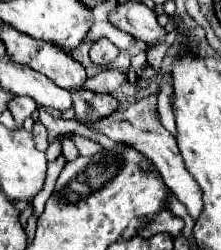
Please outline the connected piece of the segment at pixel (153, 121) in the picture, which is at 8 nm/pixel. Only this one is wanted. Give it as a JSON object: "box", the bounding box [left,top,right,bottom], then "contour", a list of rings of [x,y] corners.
{"box":[89,95,203,219],"contour":[[[157,95],[143,97],[143,99],[139,99],[137,103],[133,103],[131,107],[119,109],[119,111],[115,111],[115,115],[109,115],[107,119],[99,119],[99,121],[101,121],[101,123],[91,123],[89,129],[107,135],[111,141],[127,143],[127,145],[135,147],[135,151],[139,151],[143,157],[147,157],[147,159],[157,167],[157,171],[161,173],[165,185],[167,185],[167,187],[177,195],[177,199],[187,207],[189,215],[191,215],[193,219],[199,217],[199,211],[203,209],[201,189],[199,189],[199,185],[195,183],[195,179],[189,175],[189,171],[185,169],[183,159],[181,159],[181,153],[179,153],[177,143],[175,143],[175,137],[173,137],[169,131],[165,131],[165,127],[159,123],[159,117],[157,117]]]}

